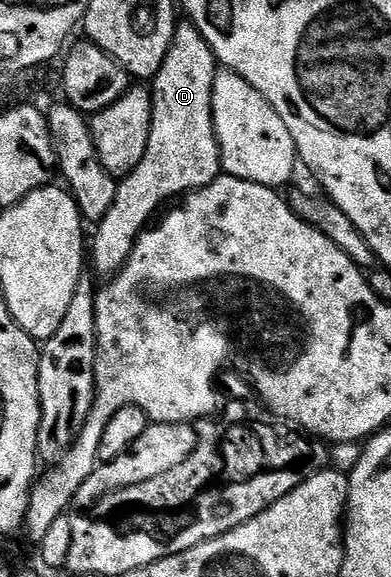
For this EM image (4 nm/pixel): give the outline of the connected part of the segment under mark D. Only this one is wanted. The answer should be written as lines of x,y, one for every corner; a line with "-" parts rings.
189,21
180,22
173,33
169,53
165,53
165,61
153,80
153,117
149,129
149,145
145,145
145,157
141,157
141,165
137,165
137,169
133,169
131,174
116,186
113,205
109,213
105,213
105,217
98,220
96,226
99,228
95,231
95,248
92,251
90,248
89,251
89,263
96,276
118,275
119,270
127,264
131,250
139,240
139,234
152,222
151,214
166,199
174,200
190,192
200,191
205,185
219,178
219,142
213,125
213,81
216,70
217,60
209,41
205,41
205,37
201,37
199,30

